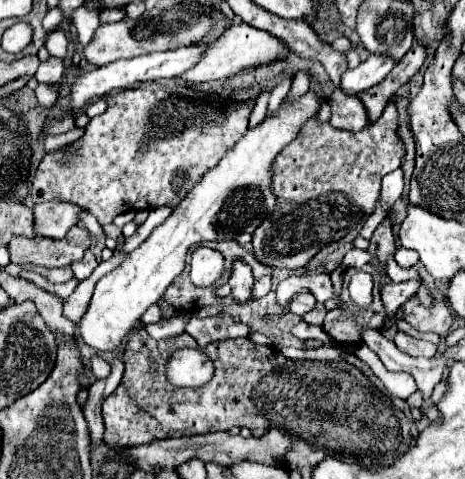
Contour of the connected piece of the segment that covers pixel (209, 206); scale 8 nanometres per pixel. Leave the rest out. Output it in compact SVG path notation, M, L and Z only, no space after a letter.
M320 89L306 93L296 101L282 101L274 117L268 117L254 129L246 131L224 159L188 191L172 215L156 227L138 249L130 251L120 267L96 283L88 311L78 323L78 335L88 347L96 351L118 349L126 335L138 327L144 311L154 305L164 295L166 287L182 273L184 257L192 245L202 241L228 241L244 231L252 233L256 225L272 213L276 197L272 197L268 185L268 169L276 153L296 137L300 125L318 113L322 101L324 97L320 97Z

